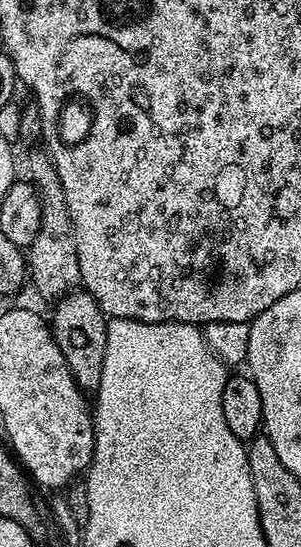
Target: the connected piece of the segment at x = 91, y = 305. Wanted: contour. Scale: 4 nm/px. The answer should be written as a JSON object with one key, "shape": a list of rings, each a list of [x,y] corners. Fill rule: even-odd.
{"shape":[[[75,289],[69,295],[63,295],[53,304],[54,319],[49,320],[50,332],[54,335],[60,353],[64,353],[64,361],[70,366],[76,385],[83,392],[97,392],[100,376],[104,374],[104,349],[108,345],[106,324],[108,316],[100,309],[94,296],[85,289]]]}

